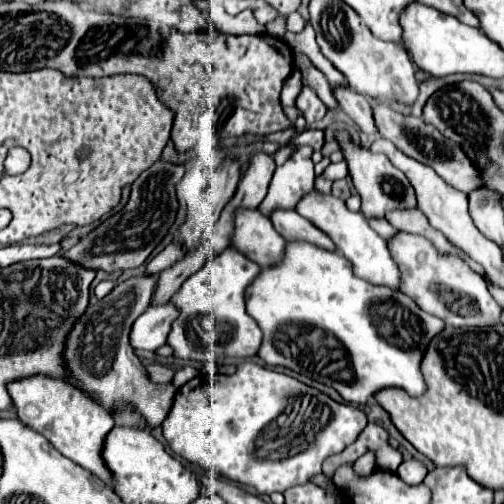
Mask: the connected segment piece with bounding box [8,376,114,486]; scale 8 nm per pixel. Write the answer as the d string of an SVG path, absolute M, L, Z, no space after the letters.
M50 376L14 380L8 384L8 392L22 424L48 438L52 446L66 458L78 462L82 468L104 480L108 486L114 486L114 474L102 458L106 432L114 428L114 420L102 406L98 408L98 404L92 402L82 390L76 390L68 382Z

